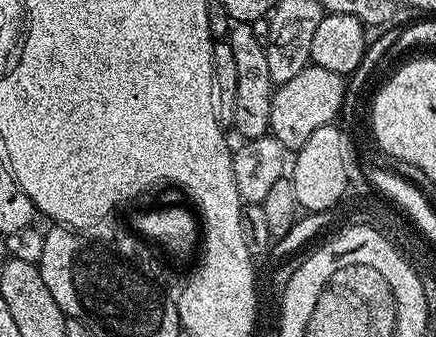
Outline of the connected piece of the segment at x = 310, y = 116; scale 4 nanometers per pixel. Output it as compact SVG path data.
M312 63L306 65L295 79L287 79L287 83L276 86L270 99L270 123L268 132L287 151L296 151L319 131L319 127L332 125L338 119L337 112L342 112L345 104L347 81L335 71L327 71L327 67L319 67Z

